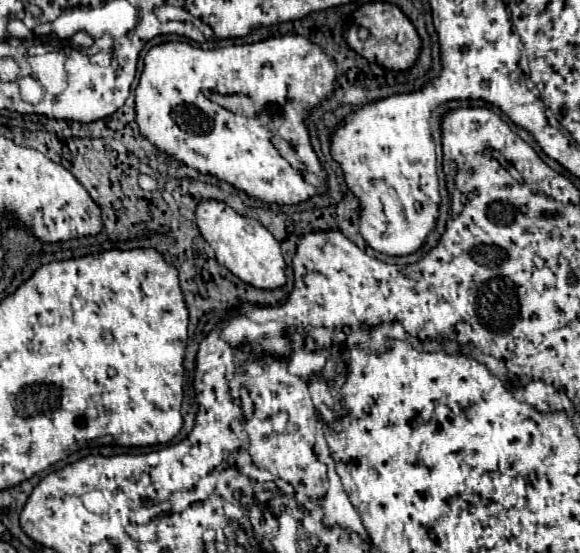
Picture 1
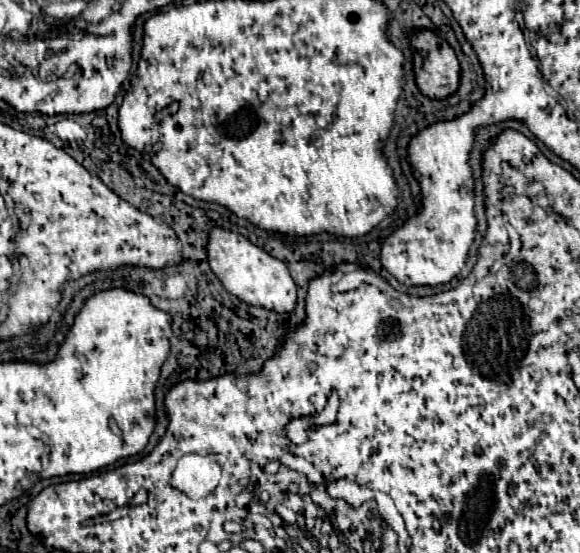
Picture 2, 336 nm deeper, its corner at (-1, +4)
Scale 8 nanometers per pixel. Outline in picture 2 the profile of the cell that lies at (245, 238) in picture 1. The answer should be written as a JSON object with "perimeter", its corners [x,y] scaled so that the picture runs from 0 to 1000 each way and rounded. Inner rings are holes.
{"perimeter":[[[367,410],[360,421],[357,461],[360,461],[364,490],[378,501],[378,508],[398,533],[419,541],[422,548],[457,555],[478,566],[502,566],[509,559],[512,519],[498,497],[495,479],[467,465],[457,450],[443,447],[416,421],[384,410]]]}

